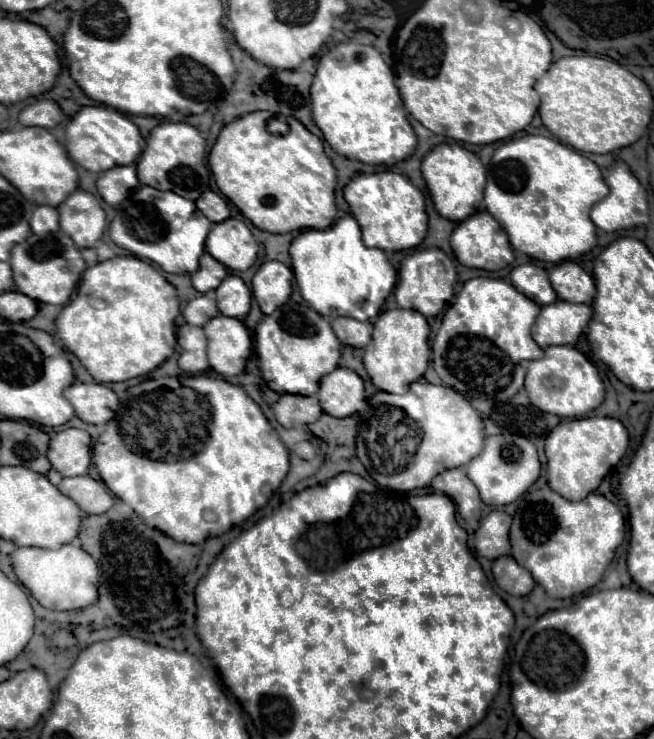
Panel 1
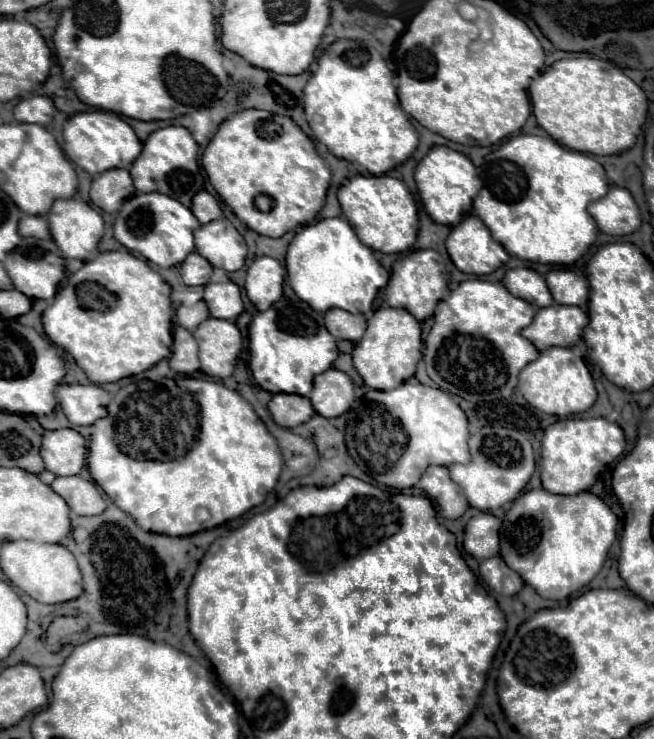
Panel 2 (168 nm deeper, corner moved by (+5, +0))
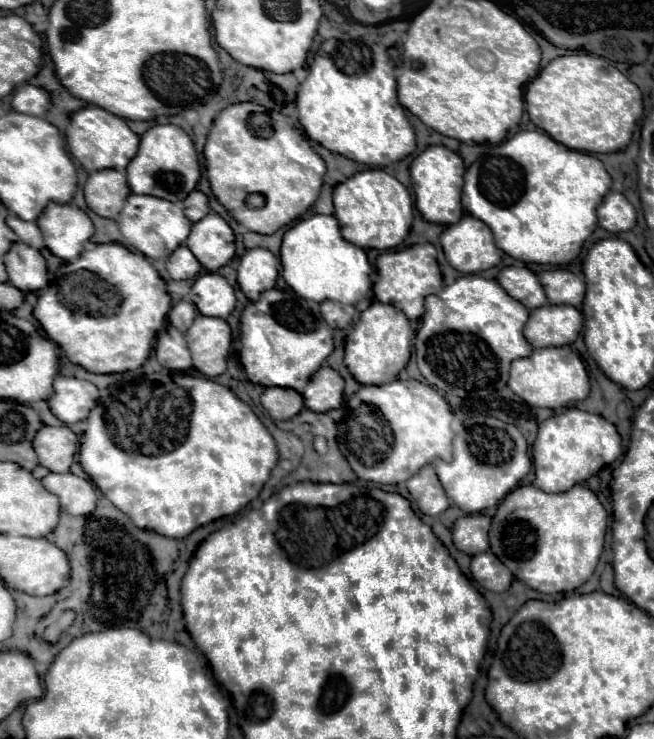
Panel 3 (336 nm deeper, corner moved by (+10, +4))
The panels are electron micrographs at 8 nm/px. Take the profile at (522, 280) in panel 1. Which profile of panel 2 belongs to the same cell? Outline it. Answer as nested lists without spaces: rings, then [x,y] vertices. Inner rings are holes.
[[[512,268],[504,276],[504,286],[510,294],[542,308],[552,304],[552,294],[546,286],[546,280],[532,268]]]

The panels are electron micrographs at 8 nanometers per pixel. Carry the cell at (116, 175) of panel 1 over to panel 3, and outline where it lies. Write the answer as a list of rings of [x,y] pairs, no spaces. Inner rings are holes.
[[[119,170],[91,172],[85,184],[87,206],[103,218],[115,218],[129,194],[131,190],[127,186],[127,178]]]

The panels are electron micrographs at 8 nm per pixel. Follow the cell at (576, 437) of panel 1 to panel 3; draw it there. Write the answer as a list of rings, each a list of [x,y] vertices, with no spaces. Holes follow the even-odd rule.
[[[571,408],[563,414],[551,416],[539,426],[533,444],[535,486],[545,492],[565,492],[595,476],[603,466],[613,464],[621,456],[621,436],[617,428],[599,414]]]

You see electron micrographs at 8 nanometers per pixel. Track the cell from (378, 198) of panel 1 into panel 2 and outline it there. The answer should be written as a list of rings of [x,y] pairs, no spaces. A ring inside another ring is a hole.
[[[356,176],[348,184],[340,186],[338,200],[346,220],[354,226],[360,242],[370,246],[372,250],[392,254],[392,252],[406,252],[416,242],[418,234],[418,210],[412,194],[392,176]]]

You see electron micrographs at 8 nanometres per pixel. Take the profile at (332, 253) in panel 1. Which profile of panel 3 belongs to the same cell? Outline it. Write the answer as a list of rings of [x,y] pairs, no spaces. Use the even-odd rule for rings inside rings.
[[[315,214],[289,228],[281,244],[281,264],[285,282],[305,300],[357,304],[371,288],[371,266],[367,262],[367,254],[359,246],[341,238],[339,222],[333,216]]]

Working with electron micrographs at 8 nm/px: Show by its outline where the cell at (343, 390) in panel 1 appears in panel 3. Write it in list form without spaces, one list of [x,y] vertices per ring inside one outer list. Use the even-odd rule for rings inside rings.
[[[321,368],[309,380],[309,386],[303,392],[305,406],[313,412],[327,412],[341,408],[343,404],[343,378],[333,368]]]

